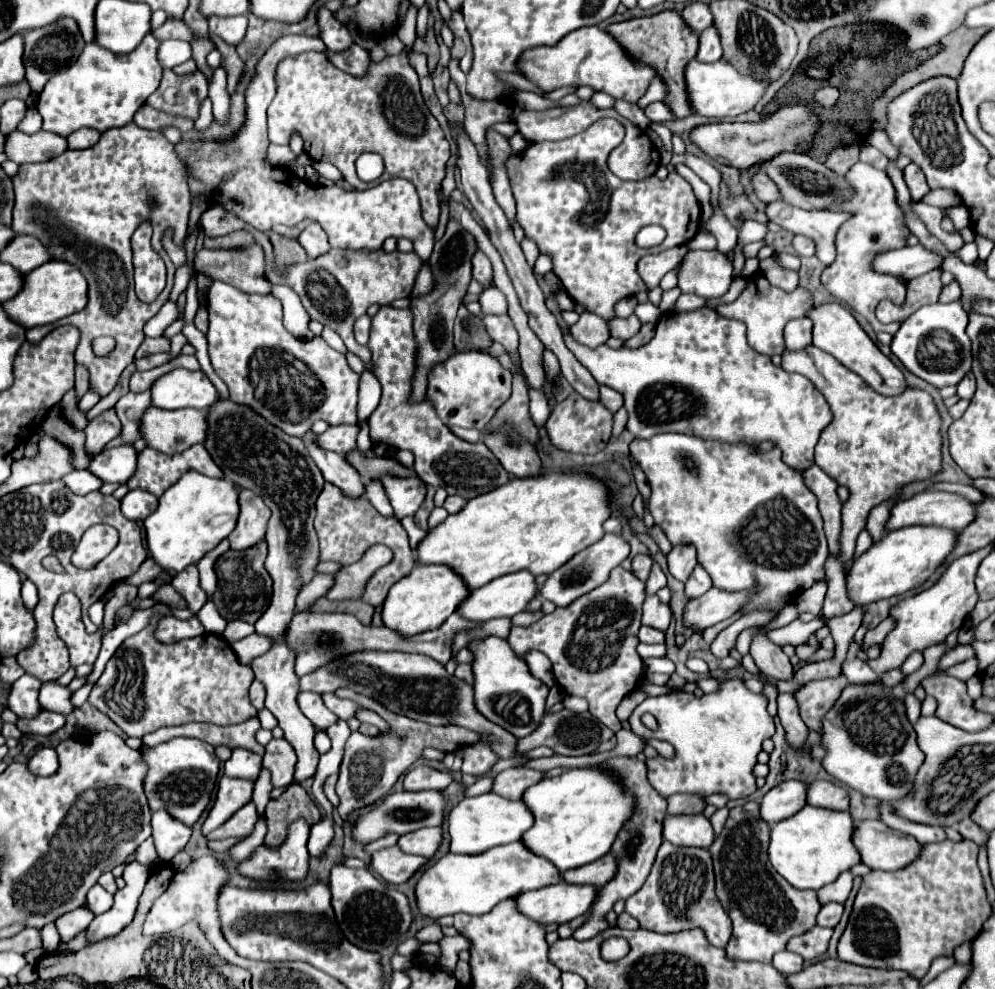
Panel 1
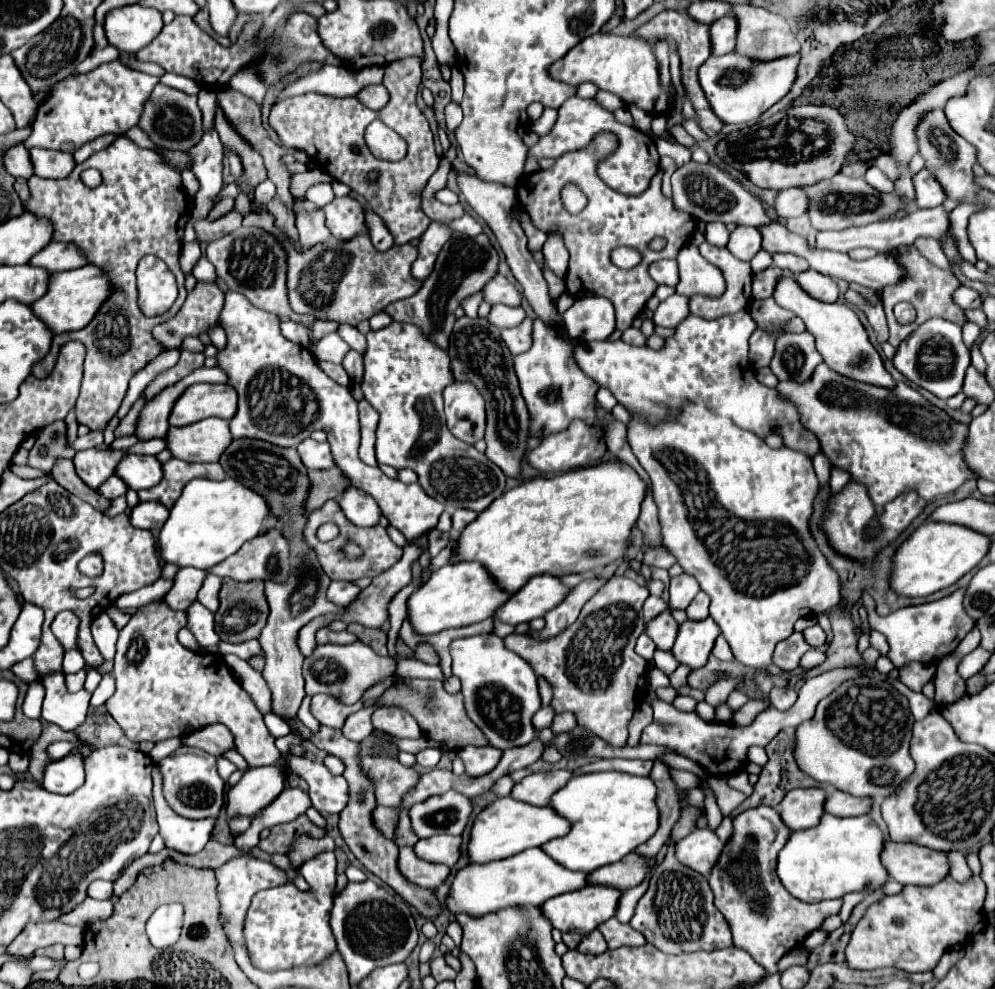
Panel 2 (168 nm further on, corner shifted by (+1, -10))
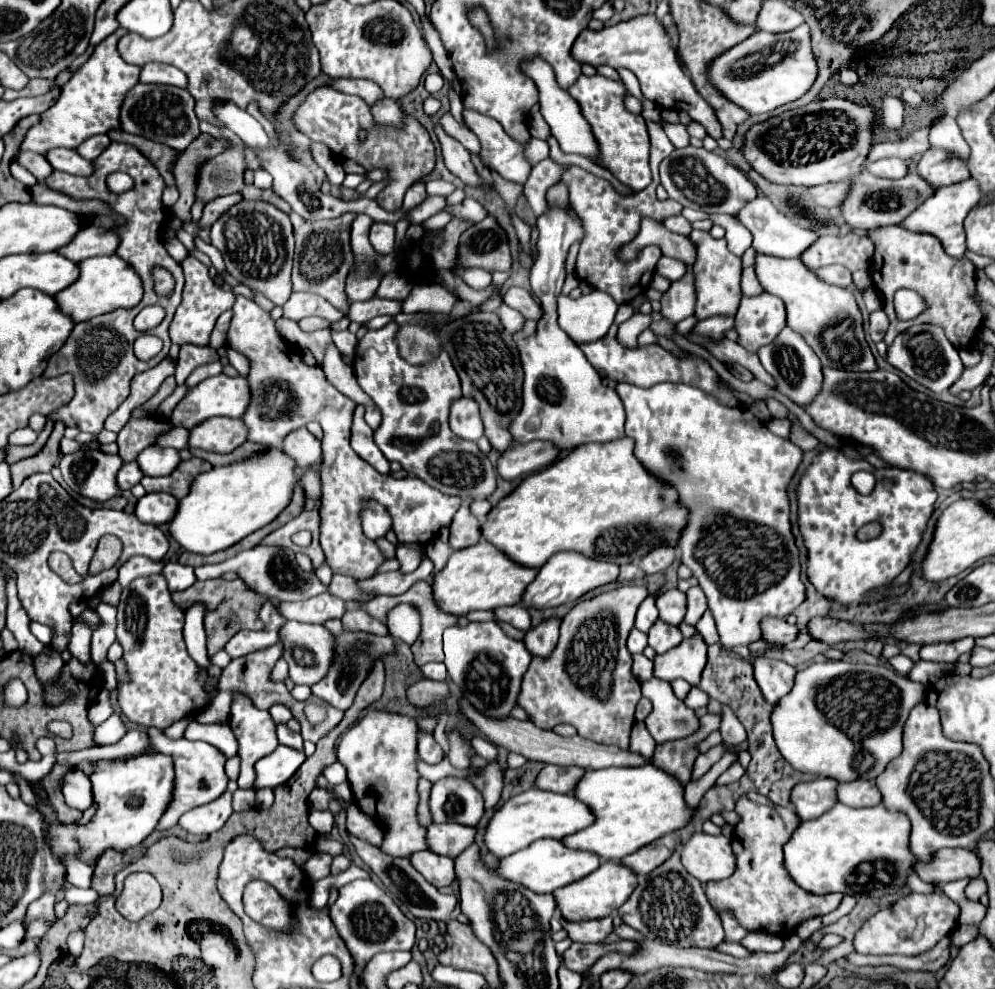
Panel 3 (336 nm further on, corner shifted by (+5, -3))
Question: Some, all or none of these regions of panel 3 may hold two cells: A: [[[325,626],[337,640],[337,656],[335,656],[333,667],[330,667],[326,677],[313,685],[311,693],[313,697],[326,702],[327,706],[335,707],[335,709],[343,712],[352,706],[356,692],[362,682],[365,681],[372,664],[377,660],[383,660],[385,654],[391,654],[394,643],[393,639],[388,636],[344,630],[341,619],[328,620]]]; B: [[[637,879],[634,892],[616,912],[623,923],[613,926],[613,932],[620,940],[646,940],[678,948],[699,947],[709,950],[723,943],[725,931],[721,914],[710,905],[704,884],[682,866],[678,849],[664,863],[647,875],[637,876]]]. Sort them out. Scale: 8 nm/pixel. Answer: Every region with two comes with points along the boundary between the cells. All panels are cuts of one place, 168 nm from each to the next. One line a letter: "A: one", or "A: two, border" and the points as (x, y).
A: one
B: two, border (623, 922), (635, 928), (644, 939)

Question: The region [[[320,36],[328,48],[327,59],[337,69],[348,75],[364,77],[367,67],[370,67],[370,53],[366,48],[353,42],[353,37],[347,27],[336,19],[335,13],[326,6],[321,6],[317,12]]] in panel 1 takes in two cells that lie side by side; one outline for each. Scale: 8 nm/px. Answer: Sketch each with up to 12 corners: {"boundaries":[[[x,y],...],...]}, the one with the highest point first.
{"boundaries":[[[326,6],[317,12],[320,36],[332,52],[353,44],[347,27]],[[357,43],[342,52],[327,49],[337,69],[362,78],[370,53]]]}

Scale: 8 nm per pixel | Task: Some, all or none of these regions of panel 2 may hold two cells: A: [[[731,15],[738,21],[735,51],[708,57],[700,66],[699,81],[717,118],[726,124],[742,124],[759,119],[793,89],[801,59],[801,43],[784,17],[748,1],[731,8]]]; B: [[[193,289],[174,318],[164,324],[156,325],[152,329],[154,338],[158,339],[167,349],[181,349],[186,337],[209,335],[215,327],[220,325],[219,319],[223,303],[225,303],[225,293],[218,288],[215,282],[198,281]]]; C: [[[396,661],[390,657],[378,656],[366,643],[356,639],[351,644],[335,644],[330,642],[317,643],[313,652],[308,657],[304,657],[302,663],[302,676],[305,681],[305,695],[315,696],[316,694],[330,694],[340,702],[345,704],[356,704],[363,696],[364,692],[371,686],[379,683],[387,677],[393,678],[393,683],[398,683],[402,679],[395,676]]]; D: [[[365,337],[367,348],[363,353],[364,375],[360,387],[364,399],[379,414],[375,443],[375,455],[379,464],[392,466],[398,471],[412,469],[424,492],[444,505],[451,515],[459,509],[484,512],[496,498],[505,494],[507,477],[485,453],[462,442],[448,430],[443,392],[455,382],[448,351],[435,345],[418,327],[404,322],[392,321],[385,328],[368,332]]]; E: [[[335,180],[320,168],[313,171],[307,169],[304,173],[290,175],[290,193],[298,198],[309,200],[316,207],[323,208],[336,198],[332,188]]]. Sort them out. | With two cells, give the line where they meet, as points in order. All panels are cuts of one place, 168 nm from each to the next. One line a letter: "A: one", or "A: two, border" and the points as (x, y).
A: two, border (735, 51), (755, 60), (769, 60), (799, 52)
B: one
C: one
D: one
E: two, border (331, 184), (329, 182), (316, 183), (303, 194), (303, 198)

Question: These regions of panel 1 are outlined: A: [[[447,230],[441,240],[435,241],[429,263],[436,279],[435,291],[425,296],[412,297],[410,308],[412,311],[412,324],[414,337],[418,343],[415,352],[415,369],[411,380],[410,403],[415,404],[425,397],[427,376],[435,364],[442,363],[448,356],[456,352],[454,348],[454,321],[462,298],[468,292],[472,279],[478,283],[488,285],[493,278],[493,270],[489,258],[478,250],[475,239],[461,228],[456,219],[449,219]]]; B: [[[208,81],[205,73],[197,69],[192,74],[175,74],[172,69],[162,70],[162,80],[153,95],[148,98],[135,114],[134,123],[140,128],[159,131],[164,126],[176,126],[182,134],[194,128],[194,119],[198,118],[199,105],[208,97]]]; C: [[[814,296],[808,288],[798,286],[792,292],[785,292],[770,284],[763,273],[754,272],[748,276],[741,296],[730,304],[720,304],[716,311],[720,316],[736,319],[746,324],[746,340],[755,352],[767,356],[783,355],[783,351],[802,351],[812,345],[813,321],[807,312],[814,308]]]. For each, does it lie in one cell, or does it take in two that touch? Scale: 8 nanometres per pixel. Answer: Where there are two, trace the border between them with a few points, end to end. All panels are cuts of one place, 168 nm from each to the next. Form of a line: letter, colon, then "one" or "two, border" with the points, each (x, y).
A: two, border (478, 250), (471, 257), (472, 278)
B: two, border (146, 104), (170, 114), (178, 114), (193, 119)
C: two, border (806, 315), (792, 318), (783, 328), (783, 342), (786, 348)

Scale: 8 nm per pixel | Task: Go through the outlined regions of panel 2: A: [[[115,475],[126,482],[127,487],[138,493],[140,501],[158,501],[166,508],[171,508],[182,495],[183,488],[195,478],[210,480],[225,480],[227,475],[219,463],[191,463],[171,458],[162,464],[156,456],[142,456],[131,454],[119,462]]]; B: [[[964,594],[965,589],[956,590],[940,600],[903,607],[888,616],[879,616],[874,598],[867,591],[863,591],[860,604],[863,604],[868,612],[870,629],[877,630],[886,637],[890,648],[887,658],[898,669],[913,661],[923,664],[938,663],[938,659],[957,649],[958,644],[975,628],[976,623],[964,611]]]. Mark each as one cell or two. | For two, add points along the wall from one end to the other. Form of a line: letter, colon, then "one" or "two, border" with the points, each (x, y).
A: two, border (163, 464), (161, 479), (152, 487), (137, 491)
B: one

